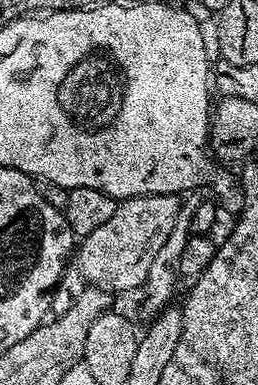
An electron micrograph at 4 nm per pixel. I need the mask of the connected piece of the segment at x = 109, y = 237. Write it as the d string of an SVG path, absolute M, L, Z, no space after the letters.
M173 193L120 200L112 217L104 225L97 227L93 235L78 242L77 269L82 280L88 286L105 289L112 295L127 293L130 289L138 290L147 280L149 267L153 267L157 251L165 247L165 239L169 239L173 223L177 223L180 204L180 198Z

